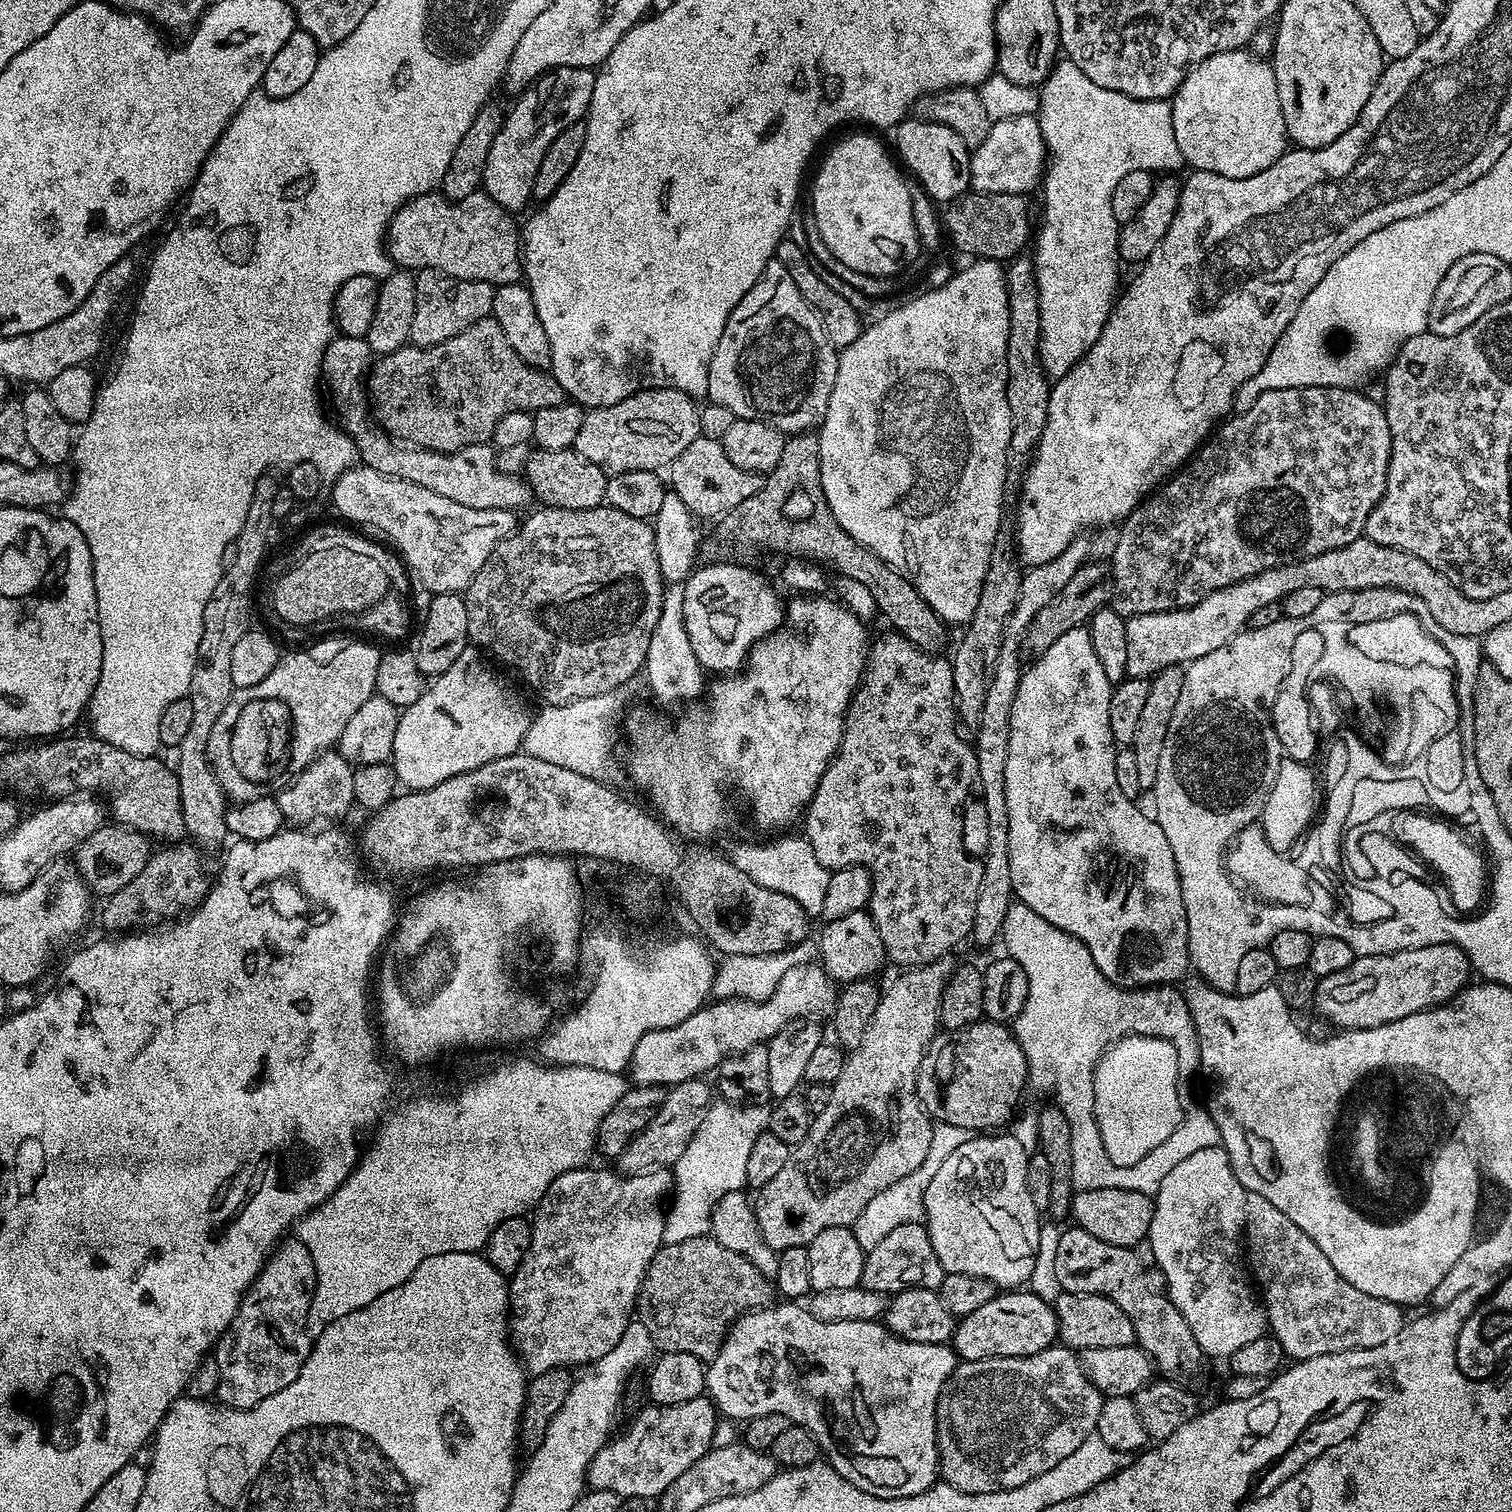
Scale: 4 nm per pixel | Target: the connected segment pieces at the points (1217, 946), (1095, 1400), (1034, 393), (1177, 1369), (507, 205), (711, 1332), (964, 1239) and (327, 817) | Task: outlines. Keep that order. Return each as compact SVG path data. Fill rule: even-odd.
M1287 618L1270 622L1270 626L1249 627L1230 638L1226 646L1218 646L1218 650L1210 654L1202 654L1202 658L1184 668L1182 694L1178 697L1178 706L1174 706L1174 718L1170 718L1170 730L1166 730L1162 758L1158 762L1158 778L1150 790L1150 796L1156 803L1154 818L1158 826L1162 826L1162 834L1166 834L1170 850L1174 850L1174 862L1182 882L1191 967L1200 971L1197 972L1199 979L1221 992L1235 993L1234 977L1238 975L1242 954L1246 954L1246 950L1263 948L1272 941L1273 905L1255 899L1244 900L1245 893L1241 885L1229 876L1222 857L1235 840L1237 832L1241 832L1247 824L1259 821L1264 813L1266 798L1274 786L1282 752L1244 752L1244 724L1260 720L1262 710L1266 710L1266 706L1274 706L1278 686L1290 670L1294 638L1304 628L1301 621Z
M1063 1346L1029 1356L957 1363L936 1407L939 1475L943 1483L970 1494L1022 1486L1088 1443L1105 1399L1085 1372L1081 1357Z
M1021 254L1007 265L1010 338L1008 339L1008 401L1012 419L1011 455L1027 457L1040 442L1048 413L1049 377L1040 365L1040 311L1036 270L1031 259Z
M1069 1226L1060 1236L1056 1244L1056 1253L1052 1256L1052 1272L1056 1275L1059 1286L1065 1292L1078 1294L1098 1294L1118 1302L1122 1310L1126 1310L1126 1318L1136 1331L1136 1344L1151 1358L1159 1375L1171 1382L1182 1386L1187 1392L1200 1394L1208 1384L1209 1357L1205 1356L1202 1346L1198 1346L1198 1338L1190 1334L1190 1326L1186 1326L1186 1318L1175 1308L1163 1291L1150 1286L1145 1265L1140 1265L1137 1253L1131 1248L1110 1246L1110 1242L1102 1242L1102 1238L1094 1238L1094 1234L1086 1234L1086 1230Z
M562 66L542 73L534 84L529 84L515 97L516 105L507 109L504 125L498 130L486 158L486 170L480 179L485 196L494 198L498 206L513 214L533 199L534 178L538 178L542 157L550 142L554 142L566 126L579 124L587 117L595 81L593 69Z
M711 1235L698 1238L686 1238L686 1242L664 1244L654 1254L650 1266L644 1272L644 1281L640 1293L636 1295L635 1315L650 1330L653 1349L660 1352L677 1352L678 1354L694 1354L694 1358L710 1362L724 1345L724 1338L732 1321L737 1316L765 1307L773 1299L774 1288L769 1277L763 1276L758 1269L742 1254L734 1254L734 1250L726 1250ZM692 1280L692 1288L684 1288Z
M1000 1134L973 1135L962 1146L958 1146L958 1150L954 1150L954 1154L950 1154L950 1158L946 1158L946 1162L942 1162L942 1166L938 1166L938 1174L934 1174L934 1178L930 1178L930 1186L926 1186L924 1220L930 1234L930 1242L934 1246L934 1254L938 1254L938 1262L942 1262L945 1273L974 1274L974 1278L986 1278L990 1282L994 1282L997 1289L1016 1290L1027 1285L1024 1283L1031 1278L1032 1271L1036 1268L1036 1255L1040 1252L1040 1217L1042 1217L1042 1212L1034 1206L1034 1202L1030 1198L1030 1190L1026 1190L1026 1166L1030 1155L1029 1149L1024 1141L1016 1137L1015 1134L996 1135Z
M329 750L320 753L283 788L276 796L278 806L282 806L282 814L285 821L292 826L308 826L317 816L320 822L340 822L340 819L354 808L354 765L343 756L339 750Z

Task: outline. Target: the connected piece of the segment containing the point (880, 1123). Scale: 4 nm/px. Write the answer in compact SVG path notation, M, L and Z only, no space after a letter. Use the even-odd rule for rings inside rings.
M941 958L932 964L901 971L901 976L888 989L885 987L881 991L877 1009L865 1026L861 1044L850 1052L842 1074L838 1074L831 1084L832 1093L830 1102L826 1102L826 1110L815 1113L804 1140L789 1151L786 1166L782 1166L782 1170L778 1170L778 1174L755 1193L758 1230L772 1248L806 1246L818 1238L822 1230L849 1227L858 1214L866 1210L874 1194L886 1190L886 1186L894 1186L898 1178L906 1178L910 1170L922 1166L930 1150L934 1121L916 1093L916 1075L924 1049L938 1034L942 990L954 971L954 964L950 961Z

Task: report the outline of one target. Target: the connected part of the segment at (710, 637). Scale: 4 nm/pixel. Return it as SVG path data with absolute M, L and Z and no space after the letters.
M724 562L728 564L708 564L697 567L692 575L684 581L684 601L682 614L686 622L686 630L690 634L690 642L694 646L694 654L700 667L712 674L732 674L745 667L748 651L756 645L757 640L777 631L781 627L780 619L786 616L785 609L780 608L780 596L752 568L743 568L740 562Z

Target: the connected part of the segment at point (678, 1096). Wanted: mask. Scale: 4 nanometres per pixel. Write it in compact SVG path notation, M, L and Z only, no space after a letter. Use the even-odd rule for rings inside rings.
M701 1077L687 1079L686 1082L673 1085L665 1093L664 1104L659 1108L658 1114L631 1140L623 1154L616 1158L616 1164L619 1166L617 1169L623 1175L636 1175L661 1167L670 1168L676 1164L712 1102L710 1088L705 1082Z

